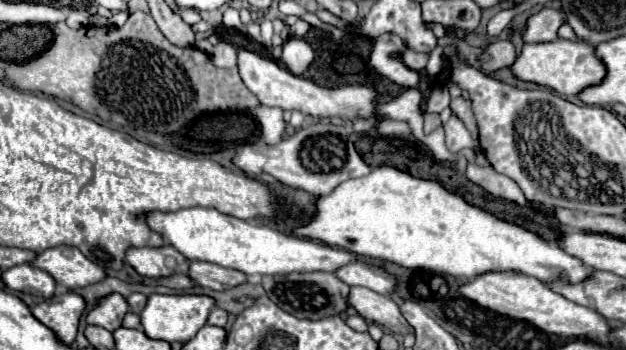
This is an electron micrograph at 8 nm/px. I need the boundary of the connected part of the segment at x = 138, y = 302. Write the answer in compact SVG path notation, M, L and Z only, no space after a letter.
M132 293L126 301L128 301L132 313L142 313L142 309L144 309L144 305L146 305L146 295L142 295L142 293Z

